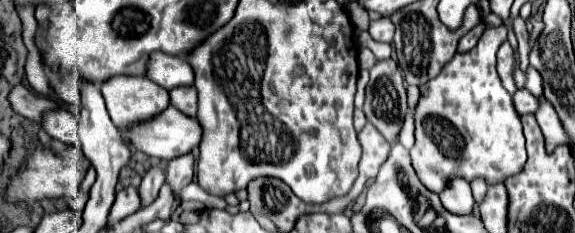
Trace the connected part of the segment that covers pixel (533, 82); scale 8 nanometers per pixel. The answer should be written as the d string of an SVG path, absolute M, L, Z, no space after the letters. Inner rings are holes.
M530 69L530 71L526 73L526 77L528 77L528 79L526 79L526 87L528 87L534 95L540 97L544 87L542 87L542 77L538 75L538 71L536 71L536 69Z

